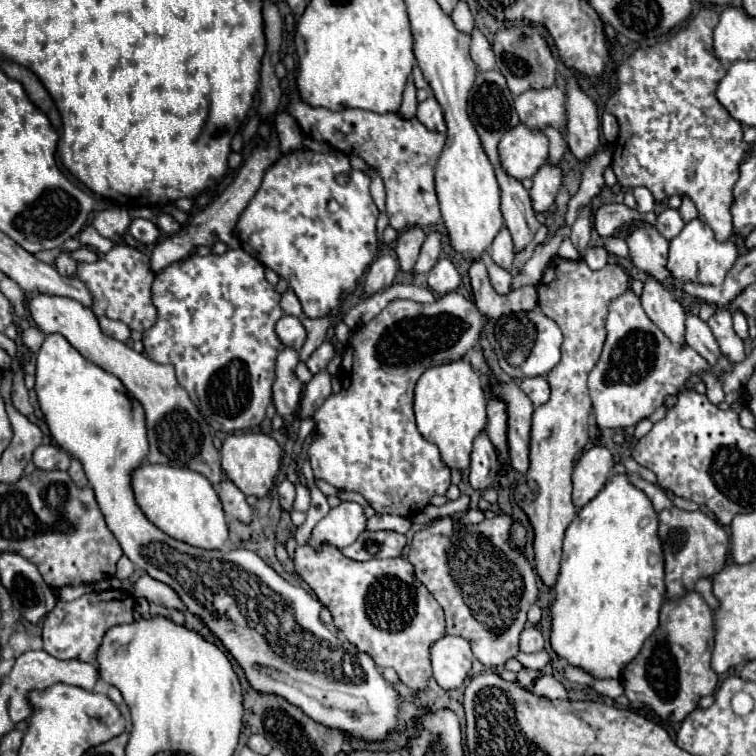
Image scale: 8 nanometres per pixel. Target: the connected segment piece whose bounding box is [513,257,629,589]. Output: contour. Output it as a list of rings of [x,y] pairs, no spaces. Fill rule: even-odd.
[[[555,257],[551,265],[545,267],[543,279],[537,285],[537,305],[563,331],[563,345],[561,361],[547,375],[551,397],[533,411],[529,435],[529,469],[525,479],[517,481],[513,499],[525,511],[535,531],[535,569],[549,589],[553,589],[559,575],[561,539],[565,527],[569,527],[575,515],[575,507],[571,503],[571,471],[575,459],[587,443],[591,413],[587,375],[601,355],[607,305],[627,289],[629,277],[619,265],[605,265],[603,269],[593,271],[585,261],[567,261],[561,257]]]

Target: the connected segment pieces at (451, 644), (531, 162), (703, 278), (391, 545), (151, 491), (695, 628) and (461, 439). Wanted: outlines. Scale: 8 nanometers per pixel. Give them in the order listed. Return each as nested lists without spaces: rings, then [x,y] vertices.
[[[445,635],[433,645],[431,651],[433,677],[443,689],[459,689],[469,677],[473,653],[469,641],[453,635]]]
[[[519,123],[499,141],[501,165],[507,175],[513,175],[519,181],[533,177],[547,159],[547,147],[549,141],[543,131],[529,129],[527,125]]]
[[[693,219],[683,227],[683,231],[675,239],[671,239],[667,269],[679,281],[721,285],[725,281],[727,271],[733,267],[735,259],[737,259],[737,243],[733,239],[717,241],[713,229],[707,223],[703,223],[701,219]]]
[[[363,531],[355,543],[341,549],[341,553],[355,561],[399,557],[405,547],[405,535],[395,531]]]
[[[141,463],[131,473],[135,501],[149,521],[169,537],[201,549],[221,549],[229,537],[225,513],[213,485],[195,471],[171,465]]]
[[[697,591],[685,593],[679,599],[665,599],[661,607],[659,627],[645,641],[639,655],[623,669],[621,685],[629,707],[643,711],[645,707],[657,713],[663,721],[683,721],[697,709],[699,699],[717,689],[719,677],[711,669],[713,653],[713,611]]]
[[[467,361],[427,369],[415,387],[415,417],[419,433],[439,447],[441,461],[449,469],[463,473],[471,463],[475,437],[487,427],[487,397],[481,375],[477,375]]]

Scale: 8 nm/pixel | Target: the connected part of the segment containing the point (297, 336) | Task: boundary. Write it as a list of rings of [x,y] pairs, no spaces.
[[[285,315],[277,321],[277,335],[285,347],[293,347],[293,349],[301,349],[307,339],[307,331],[301,319],[293,315]]]

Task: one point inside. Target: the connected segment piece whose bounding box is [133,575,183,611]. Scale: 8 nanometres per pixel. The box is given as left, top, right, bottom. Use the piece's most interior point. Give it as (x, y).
(147, 587)

